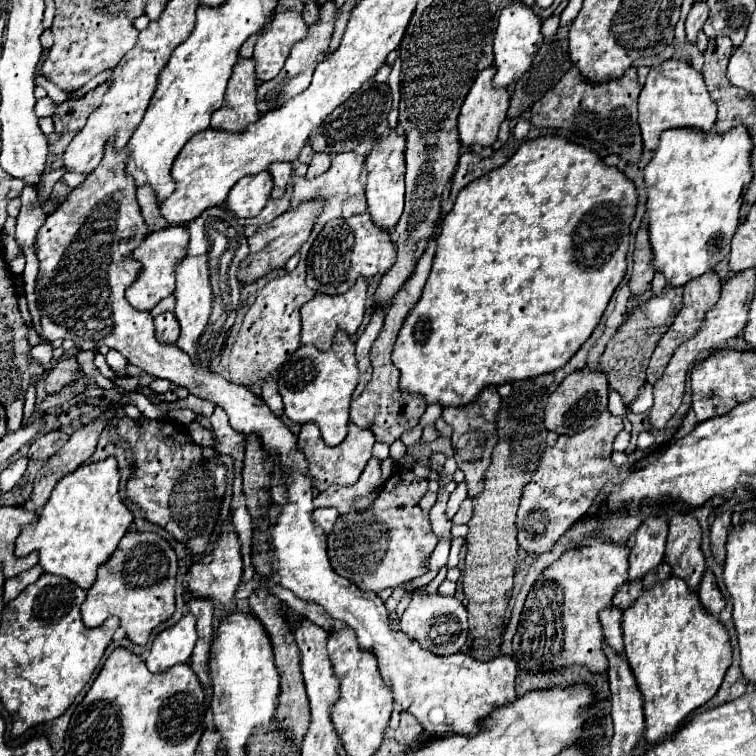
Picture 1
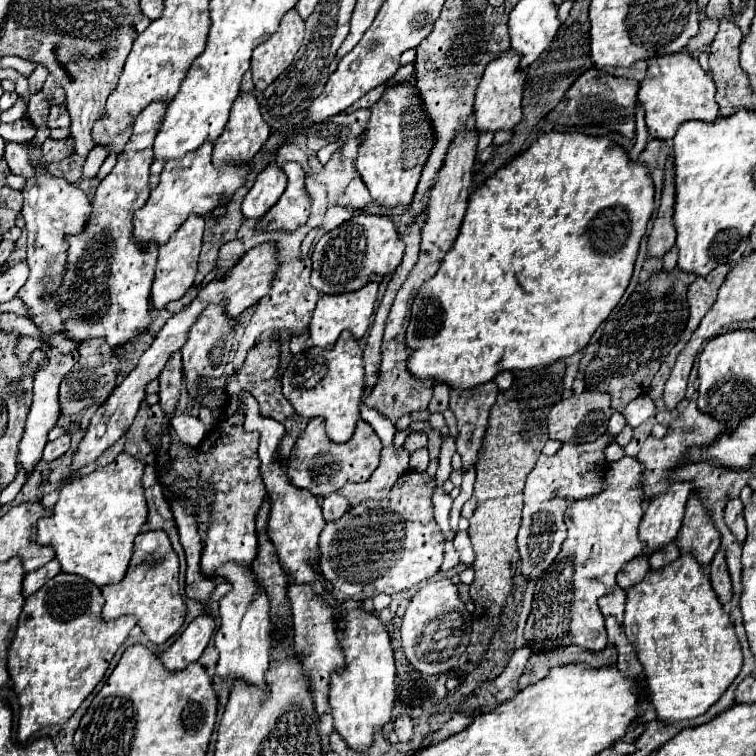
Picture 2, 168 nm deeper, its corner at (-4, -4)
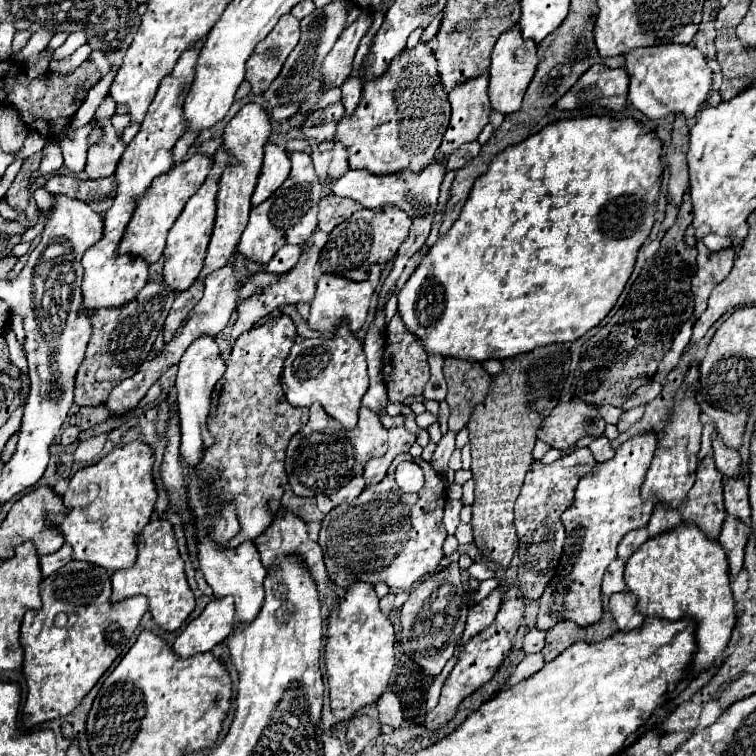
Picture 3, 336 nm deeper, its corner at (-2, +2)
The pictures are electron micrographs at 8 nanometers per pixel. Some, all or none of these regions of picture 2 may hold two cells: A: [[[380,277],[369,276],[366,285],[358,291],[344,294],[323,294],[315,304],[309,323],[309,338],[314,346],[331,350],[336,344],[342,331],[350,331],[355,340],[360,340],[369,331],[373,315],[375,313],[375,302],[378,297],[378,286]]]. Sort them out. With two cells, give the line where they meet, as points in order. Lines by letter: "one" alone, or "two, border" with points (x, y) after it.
A: one

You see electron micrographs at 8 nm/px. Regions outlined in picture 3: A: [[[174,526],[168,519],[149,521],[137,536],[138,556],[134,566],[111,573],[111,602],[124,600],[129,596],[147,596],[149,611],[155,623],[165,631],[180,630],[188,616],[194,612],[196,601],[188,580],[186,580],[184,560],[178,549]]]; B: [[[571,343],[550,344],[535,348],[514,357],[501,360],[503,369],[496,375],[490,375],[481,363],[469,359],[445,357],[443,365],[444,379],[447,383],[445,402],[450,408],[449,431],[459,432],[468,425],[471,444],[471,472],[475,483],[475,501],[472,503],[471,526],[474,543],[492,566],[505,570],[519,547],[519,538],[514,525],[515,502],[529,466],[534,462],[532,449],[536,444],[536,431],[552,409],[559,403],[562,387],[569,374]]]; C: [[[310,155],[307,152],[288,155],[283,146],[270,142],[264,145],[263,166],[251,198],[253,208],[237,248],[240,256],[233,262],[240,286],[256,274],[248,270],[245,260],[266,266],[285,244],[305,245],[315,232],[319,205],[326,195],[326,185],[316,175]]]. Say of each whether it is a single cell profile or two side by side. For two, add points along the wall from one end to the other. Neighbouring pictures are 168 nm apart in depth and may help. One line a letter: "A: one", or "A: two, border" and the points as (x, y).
A: one
B: two, border (492, 375), (483, 399), (472, 409), (468, 424)
C: two, border (289, 155), (290, 171), (287, 177), (265, 200), (253, 207)

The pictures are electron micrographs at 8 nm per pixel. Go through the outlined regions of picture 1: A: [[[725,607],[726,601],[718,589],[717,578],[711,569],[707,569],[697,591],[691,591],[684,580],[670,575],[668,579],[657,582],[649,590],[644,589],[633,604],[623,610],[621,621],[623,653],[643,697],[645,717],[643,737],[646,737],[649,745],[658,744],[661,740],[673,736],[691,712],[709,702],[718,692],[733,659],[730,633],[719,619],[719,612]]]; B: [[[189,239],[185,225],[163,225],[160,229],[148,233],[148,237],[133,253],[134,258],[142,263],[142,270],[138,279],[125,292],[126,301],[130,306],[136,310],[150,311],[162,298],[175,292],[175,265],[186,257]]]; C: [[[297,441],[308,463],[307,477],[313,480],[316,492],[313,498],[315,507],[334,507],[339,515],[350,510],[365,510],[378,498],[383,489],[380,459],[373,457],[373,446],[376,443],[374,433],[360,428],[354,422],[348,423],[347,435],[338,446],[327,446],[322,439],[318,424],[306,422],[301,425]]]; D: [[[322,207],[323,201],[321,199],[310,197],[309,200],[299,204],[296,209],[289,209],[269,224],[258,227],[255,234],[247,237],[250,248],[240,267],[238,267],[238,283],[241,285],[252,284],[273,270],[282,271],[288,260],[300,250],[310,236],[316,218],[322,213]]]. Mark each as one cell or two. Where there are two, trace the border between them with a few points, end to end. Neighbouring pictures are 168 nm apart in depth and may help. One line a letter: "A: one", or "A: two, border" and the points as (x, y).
A: two, border (697, 590), (697, 596), (701, 605), (718, 617)
B: one
C: two, border (373, 457), (367, 462), (359, 477), (351, 485), (331, 484), (316, 493)
D: one

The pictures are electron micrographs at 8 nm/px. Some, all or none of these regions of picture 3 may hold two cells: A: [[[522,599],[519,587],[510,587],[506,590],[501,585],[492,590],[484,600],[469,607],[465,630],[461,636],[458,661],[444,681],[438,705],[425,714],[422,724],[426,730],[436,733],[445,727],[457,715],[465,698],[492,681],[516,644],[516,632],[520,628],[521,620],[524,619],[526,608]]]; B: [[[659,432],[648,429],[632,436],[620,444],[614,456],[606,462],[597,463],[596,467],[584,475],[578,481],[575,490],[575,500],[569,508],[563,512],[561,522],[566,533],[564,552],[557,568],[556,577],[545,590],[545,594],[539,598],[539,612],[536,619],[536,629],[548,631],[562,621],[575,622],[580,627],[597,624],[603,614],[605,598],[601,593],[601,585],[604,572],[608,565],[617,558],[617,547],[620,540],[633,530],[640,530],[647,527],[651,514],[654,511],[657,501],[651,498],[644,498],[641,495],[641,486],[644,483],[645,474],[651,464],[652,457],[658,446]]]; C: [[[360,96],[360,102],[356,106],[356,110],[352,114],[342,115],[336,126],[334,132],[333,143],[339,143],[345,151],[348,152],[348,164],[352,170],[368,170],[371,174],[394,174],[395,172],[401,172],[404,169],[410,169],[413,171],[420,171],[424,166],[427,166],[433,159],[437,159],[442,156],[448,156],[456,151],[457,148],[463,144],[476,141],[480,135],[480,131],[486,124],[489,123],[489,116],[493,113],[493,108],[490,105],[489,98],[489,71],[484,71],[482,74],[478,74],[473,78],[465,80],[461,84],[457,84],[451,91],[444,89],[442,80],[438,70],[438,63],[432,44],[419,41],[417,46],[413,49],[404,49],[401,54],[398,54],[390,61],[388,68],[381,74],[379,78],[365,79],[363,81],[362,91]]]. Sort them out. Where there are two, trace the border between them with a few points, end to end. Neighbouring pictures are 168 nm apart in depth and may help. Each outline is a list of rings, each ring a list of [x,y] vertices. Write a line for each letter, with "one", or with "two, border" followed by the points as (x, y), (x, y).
A: two, border (506, 590), (491, 622), (478, 631), (459, 651)
B: one
C: two, border (448, 92), (450, 116), (436, 153), (438, 157)

